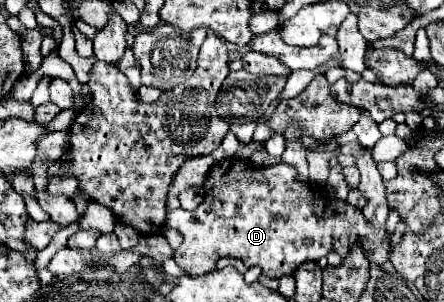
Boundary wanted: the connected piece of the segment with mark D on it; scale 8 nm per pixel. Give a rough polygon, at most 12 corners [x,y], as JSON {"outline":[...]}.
{"outline":[[291,165],[209,167],[197,209],[167,213],[175,263],[225,255],[293,275],[359,241],[377,265],[385,229]]}

